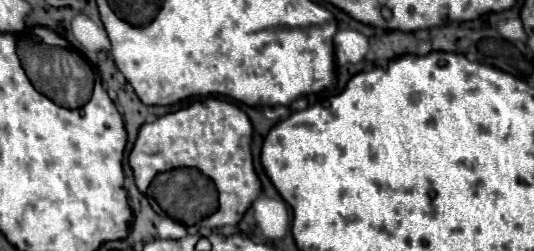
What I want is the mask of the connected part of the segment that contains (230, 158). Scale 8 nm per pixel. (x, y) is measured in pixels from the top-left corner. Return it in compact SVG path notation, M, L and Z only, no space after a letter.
M202 98L186 108L170 112L156 122L144 124L138 132L134 148L128 156L134 170L134 180L140 192L148 188L154 174L172 168L198 168L204 172L218 190L218 210L204 218L198 226L218 228L234 226L260 194L260 180L252 166L250 154L252 124L244 110L216 98Z

